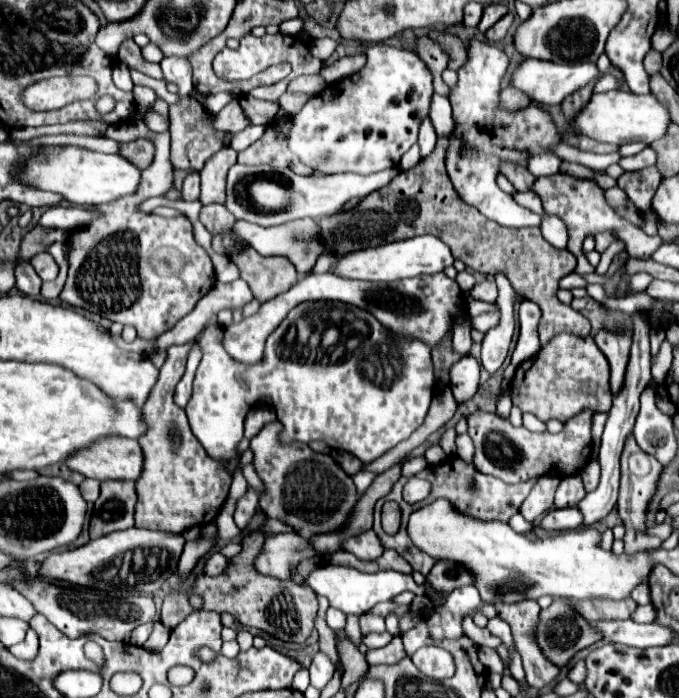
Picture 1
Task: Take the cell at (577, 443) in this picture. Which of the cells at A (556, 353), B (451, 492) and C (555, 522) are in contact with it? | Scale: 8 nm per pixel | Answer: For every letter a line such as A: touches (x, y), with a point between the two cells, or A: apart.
A: touches (579, 413)
B: touches (499, 478)
C: apart

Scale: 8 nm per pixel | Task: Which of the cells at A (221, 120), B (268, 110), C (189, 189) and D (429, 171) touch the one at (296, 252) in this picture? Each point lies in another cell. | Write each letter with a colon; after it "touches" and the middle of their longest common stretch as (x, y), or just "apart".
A: apart
B: apart
C: apart
D: touches (319, 236)

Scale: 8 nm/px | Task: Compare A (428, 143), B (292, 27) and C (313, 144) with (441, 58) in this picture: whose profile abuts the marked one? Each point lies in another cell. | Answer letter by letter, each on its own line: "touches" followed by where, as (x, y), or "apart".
A: apart
B: apart
C: touches (428, 70)

